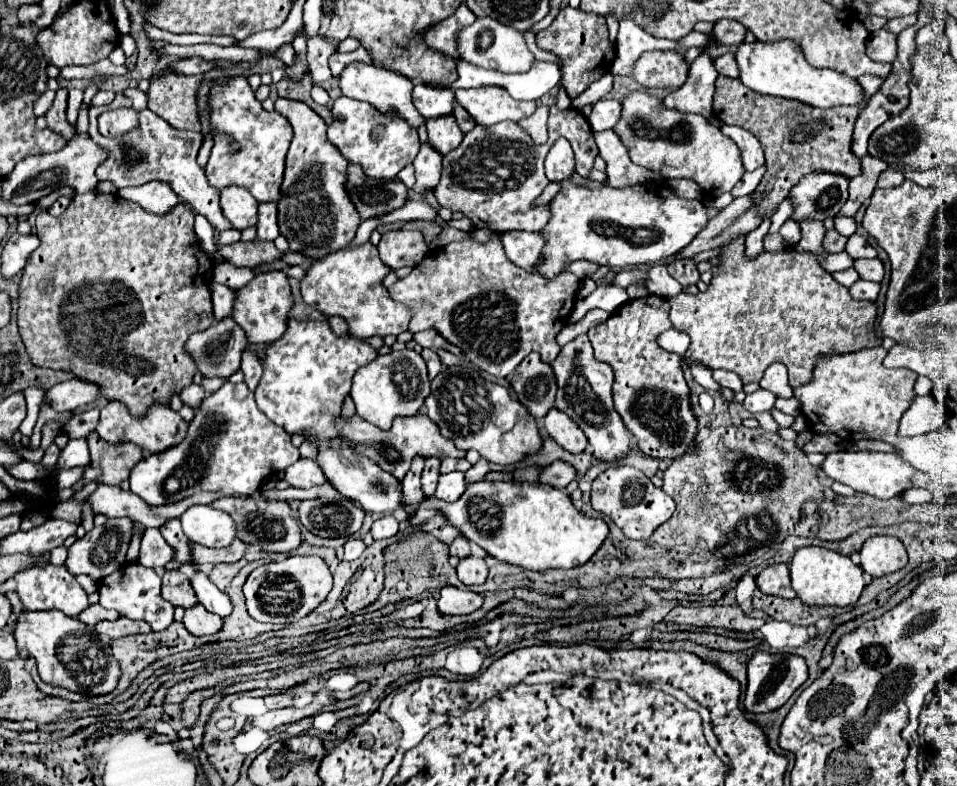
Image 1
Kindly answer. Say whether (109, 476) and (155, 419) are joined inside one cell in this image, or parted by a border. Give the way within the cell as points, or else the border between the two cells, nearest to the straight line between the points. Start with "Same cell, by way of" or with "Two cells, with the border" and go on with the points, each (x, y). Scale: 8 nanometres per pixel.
Two cells, with the border (95, 431), (99, 437), (102, 437), (102, 440), (110, 444), (131, 442), (143, 448), (147, 455)

